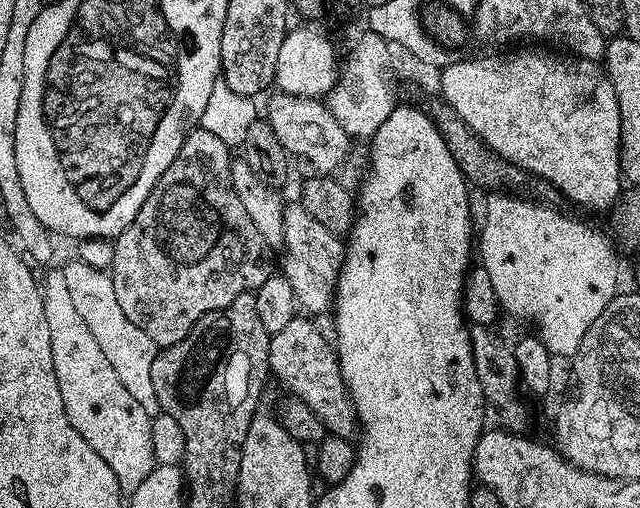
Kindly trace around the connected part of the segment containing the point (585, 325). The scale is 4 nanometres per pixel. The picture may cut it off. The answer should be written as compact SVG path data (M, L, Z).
M514 193L491 195L494 196L486 203L486 216L480 219L480 266L488 273L492 289L496 289L499 308L522 319L531 319L538 326L537 334L551 356L574 356L580 349L580 341L584 341L584 333L592 329L592 321L596 321L596 317L600 317L614 296L619 294L615 244L600 232L593 231L588 224L553 211L550 208L553 206L545 202L517 199Z

